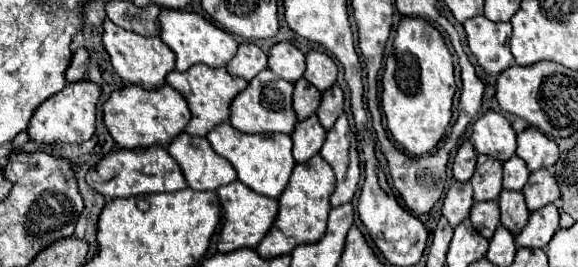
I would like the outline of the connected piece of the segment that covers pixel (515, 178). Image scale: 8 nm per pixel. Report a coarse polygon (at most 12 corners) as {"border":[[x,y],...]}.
{"border":[[519,156],[503,162],[503,188],[521,190],[529,168]]}

